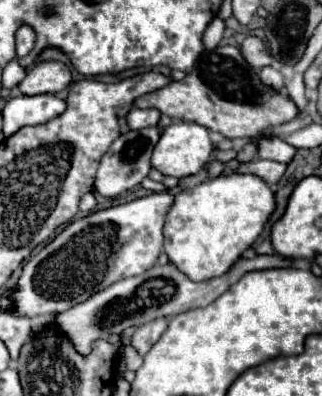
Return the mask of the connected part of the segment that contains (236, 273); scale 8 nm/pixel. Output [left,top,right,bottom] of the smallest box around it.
[56,254,292,354]

